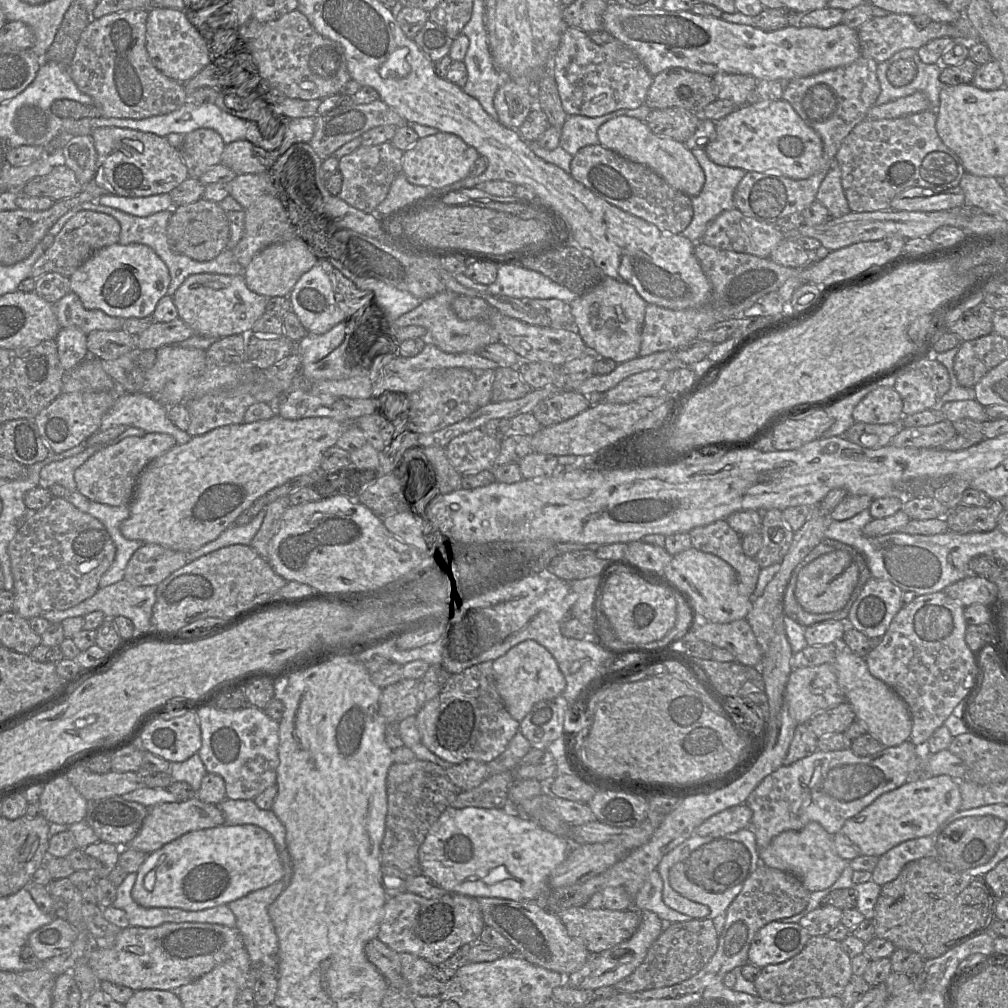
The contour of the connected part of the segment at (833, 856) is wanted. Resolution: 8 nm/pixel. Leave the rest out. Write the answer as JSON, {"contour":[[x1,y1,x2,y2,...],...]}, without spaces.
{"contour":[[811,822,798,831,788,830,780,833,763,851,760,851,760,858,766,866,799,878,810,892,822,891,831,887,849,862,837,854,833,835,817,822]]}

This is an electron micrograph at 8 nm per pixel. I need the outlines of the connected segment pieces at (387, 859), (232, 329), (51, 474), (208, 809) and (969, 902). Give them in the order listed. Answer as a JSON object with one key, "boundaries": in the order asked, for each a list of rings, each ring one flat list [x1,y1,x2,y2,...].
{"boundaries":[[[421,759,409,763,393,763,386,779,387,815,380,846,382,865,393,866,408,877,421,874,419,847,430,827,452,805,462,790,450,781,440,765]],[[214,273,190,275,172,296,178,318,187,323,194,330,195,335,216,339,251,333,253,324,266,313,268,299,267,296,251,291,247,287,243,274]],[[101,445,87,447,79,454,47,464,40,472,41,484,39,486,49,488,53,484,58,484,70,492,77,491,74,479,75,470,101,447]],[[198,797,185,801,161,803,148,808,148,814,143,821,142,827,128,846,145,854,150,854,188,832,225,824,226,821,219,806,205,803]],[[926,856,909,862,898,877,881,886,875,904,876,937,889,940,896,948,919,954,924,960,940,957,951,948,980,934,996,935,991,931,995,920,995,907,998,898,982,875,951,871,937,858]]]}

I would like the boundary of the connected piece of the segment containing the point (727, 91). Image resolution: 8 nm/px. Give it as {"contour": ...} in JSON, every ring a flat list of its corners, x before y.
{"contour":[[716,73,712,79,716,97,730,100,736,107,749,103,749,96,758,82,753,76,733,73]]}

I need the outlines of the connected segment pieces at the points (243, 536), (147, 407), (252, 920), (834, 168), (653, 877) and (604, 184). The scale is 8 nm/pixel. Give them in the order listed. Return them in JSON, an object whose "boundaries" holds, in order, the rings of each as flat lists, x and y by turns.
{"boundaries":[[[265,508,262,509,249,523,242,526,233,525,226,529,215,540,208,542,195,551,190,551,190,553,187,554,186,564,201,556,230,545,240,544,250,546,254,536,261,527,264,517]],[[117,393,114,405,102,418,100,431,117,425,140,428,147,433,169,434,177,444,185,444,192,438,168,419,166,406,142,393]],[[279,880,273,884,247,894,230,902,227,906,236,917,236,929,240,932,252,965,263,972,276,972,278,965,278,937,269,916,269,906,286,888,286,884]],[[836,162,831,164,825,178,821,182,816,194,816,201,828,209,831,217,841,217,851,212,841,184,841,170]],[[653,870,634,897,633,908,637,911,651,911,657,914,662,922,679,923,691,920,688,915,677,912,664,903,662,890,663,881,658,871]],[[601,144,586,145,573,156,570,175,608,203,656,225,665,233,681,233,693,218,691,197,671,187,649,167,631,161]]]}

